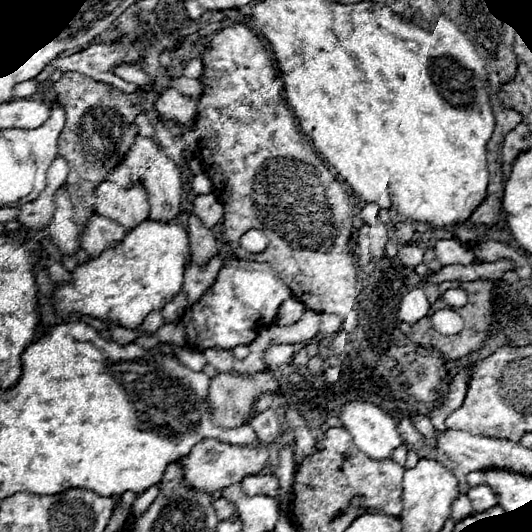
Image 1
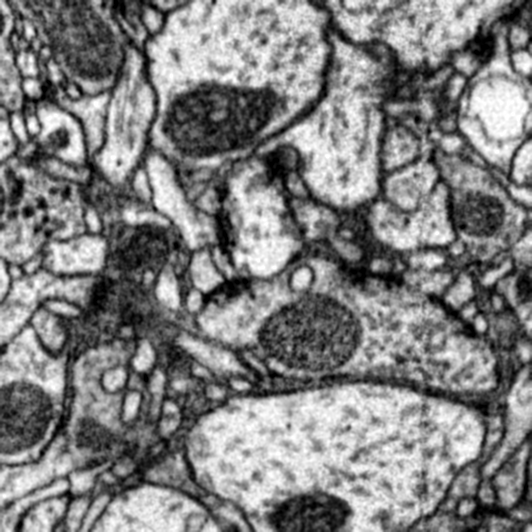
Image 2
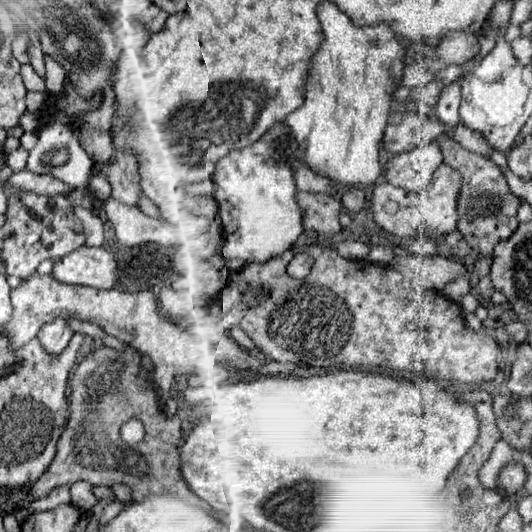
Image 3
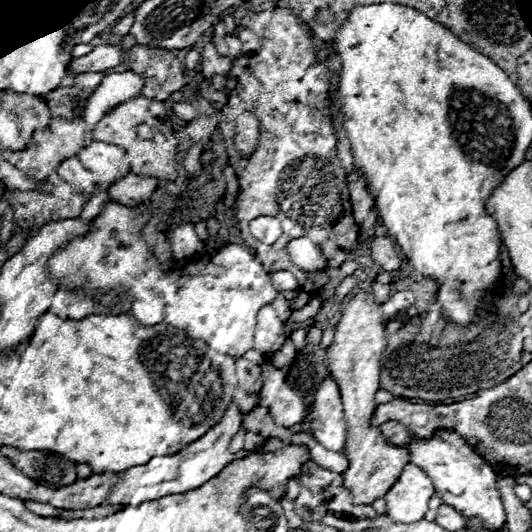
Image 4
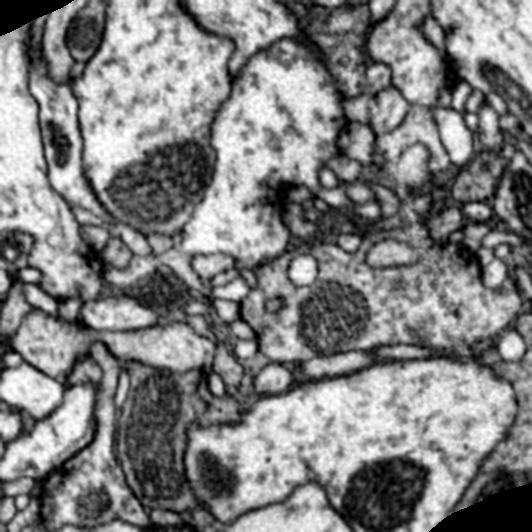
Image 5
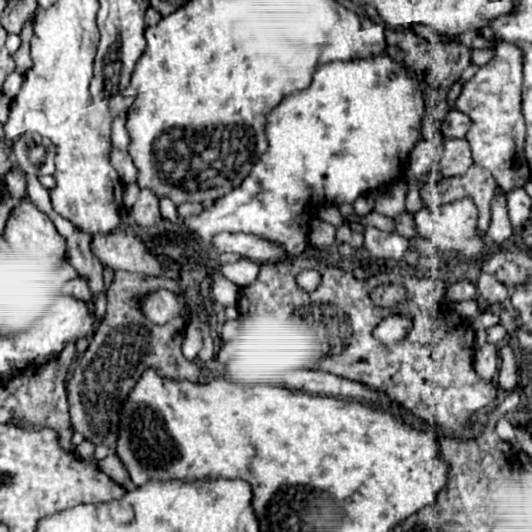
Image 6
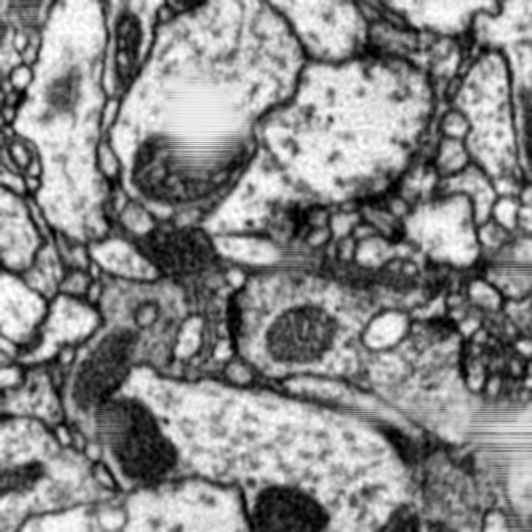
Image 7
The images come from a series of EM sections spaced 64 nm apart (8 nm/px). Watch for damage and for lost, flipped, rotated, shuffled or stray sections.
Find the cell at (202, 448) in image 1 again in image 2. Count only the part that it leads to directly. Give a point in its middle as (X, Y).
(133, 108)

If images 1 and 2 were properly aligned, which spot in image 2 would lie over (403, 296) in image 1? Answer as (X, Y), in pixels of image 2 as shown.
(159, 357)

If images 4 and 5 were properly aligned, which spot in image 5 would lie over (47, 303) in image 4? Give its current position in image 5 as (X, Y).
(247, 44)

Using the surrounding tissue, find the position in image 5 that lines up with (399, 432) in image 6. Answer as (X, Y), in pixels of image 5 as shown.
(443, 379)

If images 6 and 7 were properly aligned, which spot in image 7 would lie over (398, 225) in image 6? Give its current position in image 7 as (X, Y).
(388, 229)

